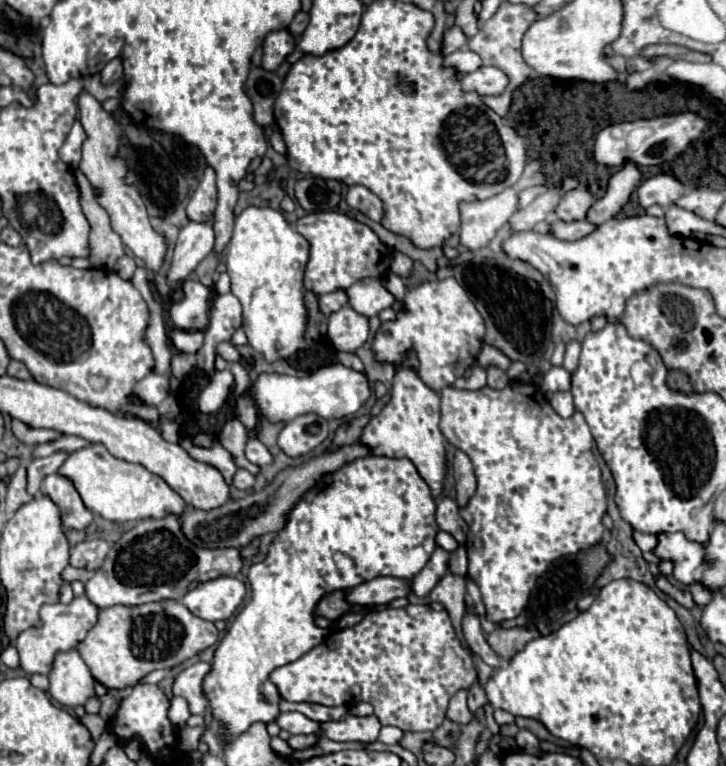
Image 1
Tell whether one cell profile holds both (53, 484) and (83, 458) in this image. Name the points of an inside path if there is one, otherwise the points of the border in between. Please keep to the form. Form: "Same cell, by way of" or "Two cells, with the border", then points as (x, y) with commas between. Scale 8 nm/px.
Two cells, with the border (57, 473), (72, 482), (84, 505), (94, 513)

